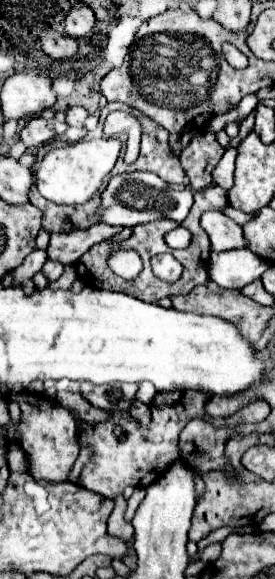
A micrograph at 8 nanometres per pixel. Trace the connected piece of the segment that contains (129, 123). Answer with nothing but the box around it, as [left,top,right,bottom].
[104,112,140,164]

